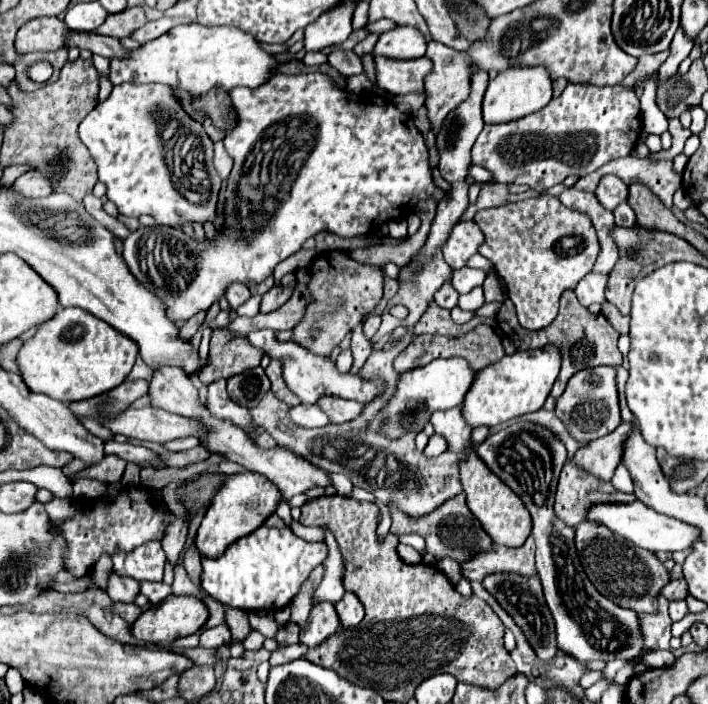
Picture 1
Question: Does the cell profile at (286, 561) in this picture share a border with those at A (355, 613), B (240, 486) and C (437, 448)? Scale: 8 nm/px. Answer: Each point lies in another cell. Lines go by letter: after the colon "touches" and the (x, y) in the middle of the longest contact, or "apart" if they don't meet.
A: apart
B: touches (232, 544)
C: apart

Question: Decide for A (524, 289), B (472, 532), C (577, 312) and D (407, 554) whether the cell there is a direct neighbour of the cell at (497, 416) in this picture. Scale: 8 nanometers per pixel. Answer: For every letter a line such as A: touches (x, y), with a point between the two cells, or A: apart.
A: apart
B: apart
C: touches (560, 359)
D: apart

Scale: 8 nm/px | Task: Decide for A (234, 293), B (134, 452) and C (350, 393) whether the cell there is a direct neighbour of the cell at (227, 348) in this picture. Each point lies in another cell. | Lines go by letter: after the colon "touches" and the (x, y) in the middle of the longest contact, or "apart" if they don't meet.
A: apart
B: apart
C: touches (254, 345)

